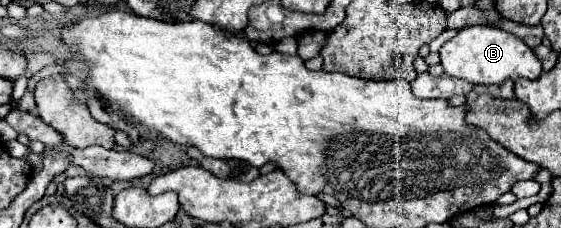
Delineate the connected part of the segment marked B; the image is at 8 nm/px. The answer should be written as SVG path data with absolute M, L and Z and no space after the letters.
M473 25L461 29L441 49L441 65L447 75L469 81L473 85L499 85L505 79L535 79L541 75L541 61L515 35L505 33L493 25Z

